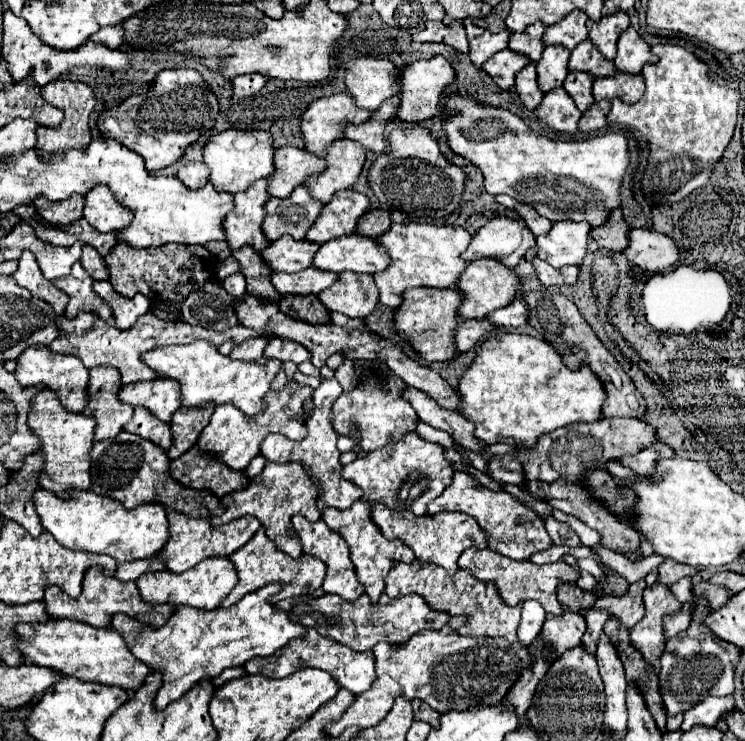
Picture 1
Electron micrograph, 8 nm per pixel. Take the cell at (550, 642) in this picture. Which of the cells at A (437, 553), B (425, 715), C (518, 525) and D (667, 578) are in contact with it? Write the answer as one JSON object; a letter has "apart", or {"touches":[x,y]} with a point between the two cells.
{"A":"apart","B":"apart","C":"apart","D":"apart"}

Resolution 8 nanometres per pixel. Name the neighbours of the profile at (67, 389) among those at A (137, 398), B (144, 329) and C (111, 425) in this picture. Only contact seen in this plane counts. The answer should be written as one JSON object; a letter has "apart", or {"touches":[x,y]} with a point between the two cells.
{"A":"apart","B":{"touches":[71,355]},"C":{"touches":[88,390]}}

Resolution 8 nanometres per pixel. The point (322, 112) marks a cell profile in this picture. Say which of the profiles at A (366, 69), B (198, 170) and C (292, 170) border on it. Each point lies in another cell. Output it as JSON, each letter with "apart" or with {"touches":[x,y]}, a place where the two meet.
{"A":{"touches":[358,104]},"B":"apart","C":{"touches":[314,152]}}

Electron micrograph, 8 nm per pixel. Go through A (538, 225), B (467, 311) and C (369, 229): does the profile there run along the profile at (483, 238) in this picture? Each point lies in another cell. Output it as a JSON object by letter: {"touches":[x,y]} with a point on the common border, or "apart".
{"A":{"touches":[528,227]},"B":{"touches":[494,258]},"C":"apart"}

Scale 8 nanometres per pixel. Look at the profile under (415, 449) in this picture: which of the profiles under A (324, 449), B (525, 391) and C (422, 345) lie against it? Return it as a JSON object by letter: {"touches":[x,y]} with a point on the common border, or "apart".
{"A":{"touches":[352,482]},"B":"apart","C":"apart"}

